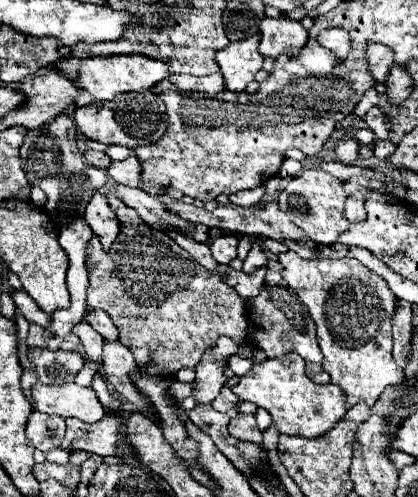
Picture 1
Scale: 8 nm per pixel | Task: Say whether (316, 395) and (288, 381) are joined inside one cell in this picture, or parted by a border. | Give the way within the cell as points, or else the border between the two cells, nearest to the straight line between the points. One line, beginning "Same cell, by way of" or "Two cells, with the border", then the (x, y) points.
Same cell, by way of (304, 384)

